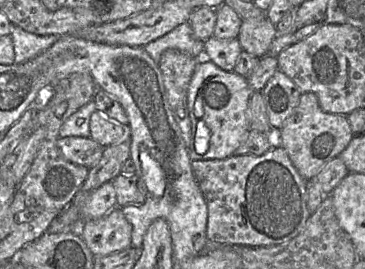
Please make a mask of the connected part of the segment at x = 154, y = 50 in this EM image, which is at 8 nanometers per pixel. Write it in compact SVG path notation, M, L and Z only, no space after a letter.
M188 22L178 25L164 36L149 42L143 48L158 64L162 53L169 49L179 50L197 60L204 57L204 41L196 38Z

